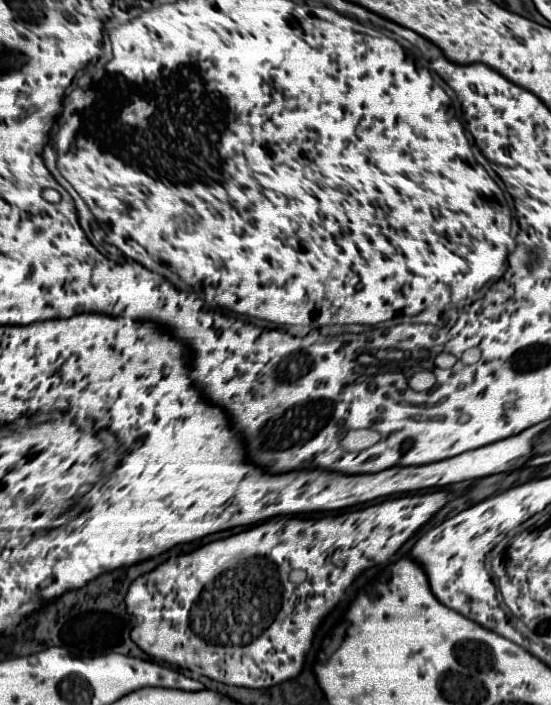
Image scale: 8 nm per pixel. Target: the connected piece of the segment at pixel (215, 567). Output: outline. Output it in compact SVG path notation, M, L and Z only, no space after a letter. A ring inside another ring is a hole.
M438 490L382 502L340 516L320 516L318 520L278 516L230 538L210 542L190 554L168 560L144 578L132 582L132 590L128 590L128 614L136 618L132 640L146 654L188 668L216 682L244 688L270 688L290 680L300 674L304 656L322 618L340 602L354 578L362 570L390 560L390 556L422 524L426 524L448 498L448 492ZM292 570L304 570L306 580L302 584L292 584L288 580Z

